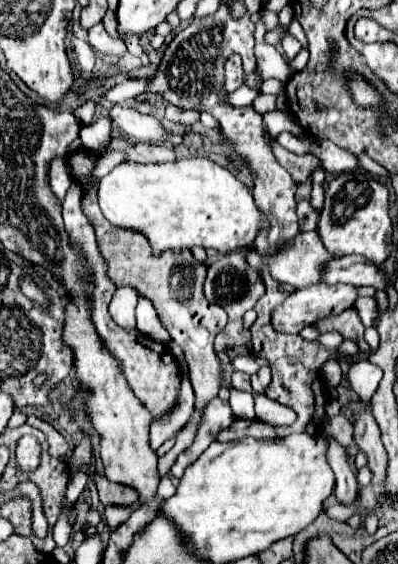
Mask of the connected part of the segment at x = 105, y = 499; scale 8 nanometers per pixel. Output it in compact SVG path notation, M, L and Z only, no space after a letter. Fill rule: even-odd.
M96 473L94 475L94 483L96 483L96 489L98 489L98 497L100 497L100 503L106 507L106 505L130 505L130 507L136 507L138 503L138 497L134 493L134 489L126 487L126 485L118 485L118 483L110 483L104 475Z

